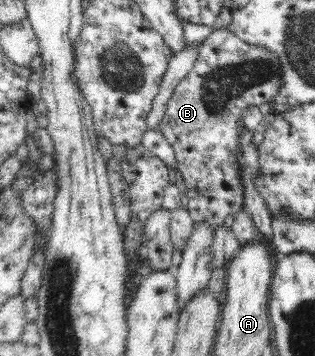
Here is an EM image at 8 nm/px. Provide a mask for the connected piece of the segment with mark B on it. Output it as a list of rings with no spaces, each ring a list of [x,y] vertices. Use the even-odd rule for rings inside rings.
[[[220,25],[203,43],[201,49],[198,51],[198,60],[195,64],[191,73],[189,73],[185,78],[177,84],[171,98],[167,100],[167,106],[165,106],[165,112],[162,114],[161,120],[156,126],[156,131],[161,132],[163,136],[167,139],[167,142],[173,147],[175,153],[175,161],[177,161],[177,168],[181,172],[181,178],[185,182],[186,194],[189,197],[188,201],[188,211],[193,219],[193,223],[198,223],[199,221],[207,221],[211,224],[211,227],[223,225],[223,219],[227,214],[235,214],[242,206],[242,190],[239,182],[239,175],[237,175],[237,162],[241,161],[240,152],[238,152],[238,124],[242,118],[242,112],[244,108],[250,105],[261,105],[264,103],[273,103],[278,95],[281,93],[284,85],[284,71],[281,65],[279,56],[272,52],[269,48],[265,46],[258,46],[258,44],[249,44],[243,40],[240,40],[233,32],[230,32],[225,28],[225,25]]]

